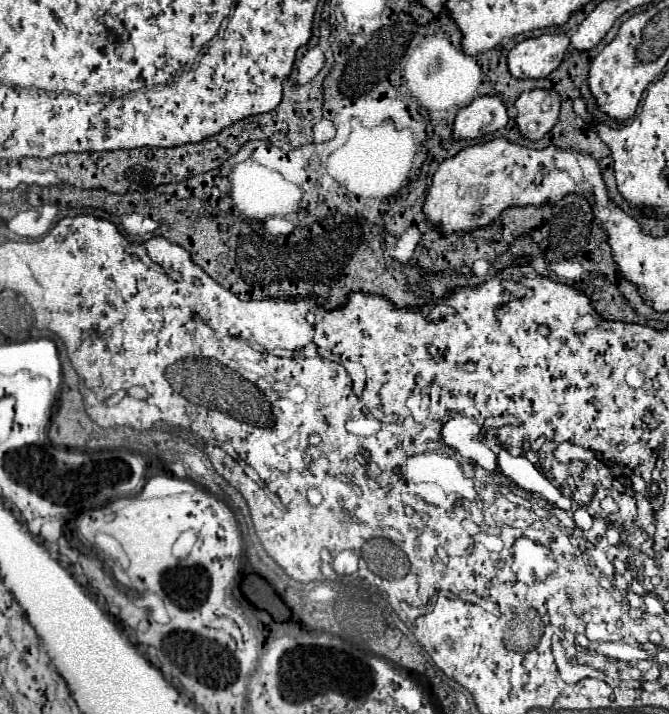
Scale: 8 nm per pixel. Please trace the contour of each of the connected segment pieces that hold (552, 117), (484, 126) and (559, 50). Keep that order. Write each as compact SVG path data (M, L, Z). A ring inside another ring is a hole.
M535 89L523 93L515 101L515 107L519 109L515 121L521 133L529 139L541 139L557 123L561 109L561 95L553 89Z
M481 95L471 105L461 109L453 123L455 139L475 139L495 133L509 123L507 105L497 95Z
M543 33L525 39L509 51L509 71L517 79L543 79L561 65L567 55L567 33Z

